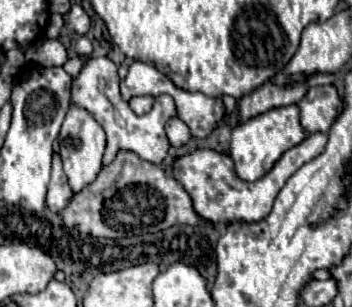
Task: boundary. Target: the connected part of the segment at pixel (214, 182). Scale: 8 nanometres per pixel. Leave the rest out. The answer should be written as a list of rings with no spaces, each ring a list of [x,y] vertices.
[[[316,132],[310,134],[304,142],[298,146],[286,150],[282,158],[274,164],[274,168],[260,180],[256,182],[244,182],[234,174],[234,164],[232,158],[226,154],[218,154],[212,150],[196,150],[192,154],[186,154],[176,160],[174,164],[174,178],[186,188],[190,194],[196,212],[208,220],[208,222],[258,222],[266,218],[272,210],[272,204],[278,196],[278,192],[284,188],[286,180],[306,162],[316,158],[318,154],[324,152],[328,142],[328,134]]]

